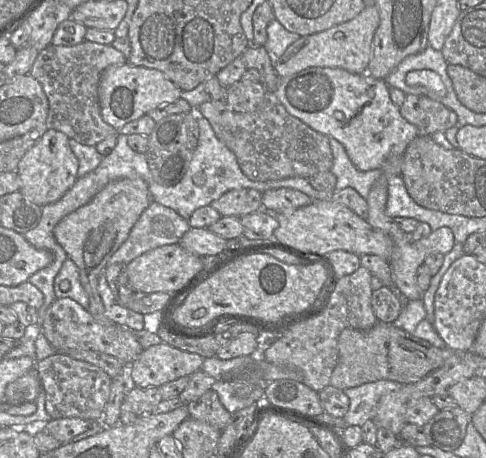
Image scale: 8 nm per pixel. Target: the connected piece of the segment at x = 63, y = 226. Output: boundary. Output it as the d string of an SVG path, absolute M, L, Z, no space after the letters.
M115 180L106 185L89 203L65 216L54 228L56 241L78 267L80 282L89 298L89 312L95 321L102 325L114 324L114 321L105 316L105 306L98 292L98 278L152 201L144 180Z

